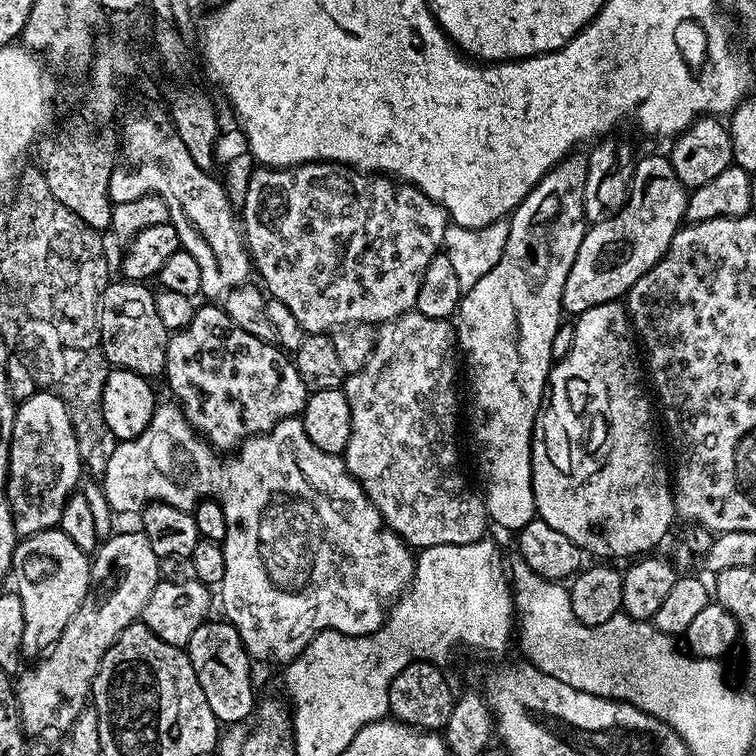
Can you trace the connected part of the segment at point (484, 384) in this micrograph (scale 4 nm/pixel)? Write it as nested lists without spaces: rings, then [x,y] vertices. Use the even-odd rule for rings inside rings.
[[[573,154],[560,161],[556,167],[551,168],[545,176],[540,179],[538,186],[526,194],[523,202],[511,213],[508,220],[508,237],[506,246],[502,250],[502,258],[490,270],[490,274],[482,274],[478,282],[474,282],[472,288],[467,289],[460,297],[458,319],[455,321],[456,343],[462,353],[462,360],[468,363],[468,380],[472,383],[472,444],[476,447],[476,460],[480,463],[480,480],[484,483],[482,499],[488,519],[493,525],[500,528],[513,528],[519,530],[537,519],[536,503],[534,502],[534,490],[532,489],[532,433],[537,431],[538,417],[542,412],[542,405],[546,400],[546,389],[550,384],[550,373],[553,366],[552,351],[550,346],[554,342],[554,334],[562,323],[562,286],[566,286],[566,274],[570,274],[570,266],[574,266],[574,258],[578,254],[578,246],[582,246],[582,238],[586,231],[586,219],[583,212],[583,187],[586,186],[588,157],[584,154]]]

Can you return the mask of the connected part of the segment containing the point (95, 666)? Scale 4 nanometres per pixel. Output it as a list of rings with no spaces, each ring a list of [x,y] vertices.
[[[143,531],[120,532],[105,539],[97,547],[94,555],[91,557],[92,577],[86,598],[58,638],[54,647],[48,649],[43,656],[35,661],[33,668],[25,667],[19,673],[15,681],[16,689],[16,708],[20,712],[20,721],[24,727],[25,733],[32,738],[40,738],[43,732],[52,732],[55,728],[67,730],[71,728],[72,723],[85,711],[86,705],[90,700],[92,683],[100,669],[102,658],[110,646],[126,630],[126,626],[137,623],[144,615],[144,607],[150,594],[154,594],[154,586],[160,583],[162,573],[162,561],[160,557],[150,550],[150,542],[144,537]]]

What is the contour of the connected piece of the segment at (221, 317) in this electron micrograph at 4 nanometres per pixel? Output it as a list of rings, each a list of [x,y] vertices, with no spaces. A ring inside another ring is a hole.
[[[204,302],[195,309],[192,323],[171,333],[163,375],[168,376],[168,388],[176,395],[178,404],[200,404],[200,396],[208,396],[204,388],[208,388],[208,384],[212,384],[212,388],[220,384],[220,360],[228,360],[232,352],[228,352],[228,344],[220,344],[220,348],[216,348],[212,340],[216,340],[216,332],[220,332],[216,324],[228,324],[230,321],[232,319],[219,303]],[[212,364],[216,364],[216,372],[212,372]]]

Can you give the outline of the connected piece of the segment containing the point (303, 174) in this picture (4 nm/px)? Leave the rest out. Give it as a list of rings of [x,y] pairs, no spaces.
[[[317,162],[314,164],[297,164],[294,168],[266,168],[263,166],[257,167],[252,174],[252,181],[248,184],[246,190],[246,198],[244,199],[244,206],[242,209],[242,235],[246,241],[246,248],[250,253],[251,263],[258,266],[258,264],[264,264],[264,284],[267,295],[273,300],[284,303],[290,310],[290,314],[294,314],[294,318],[298,318],[298,326],[302,326],[305,333],[311,334],[313,332],[322,332],[325,334],[331,333],[337,328],[345,326],[379,326],[387,322],[387,320],[393,320],[398,318],[402,314],[413,311],[416,306],[416,299],[418,298],[418,286],[422,286],[422,274],[426,274],[426,266],[430,266],[430,258],[434,258],[437,252],[441,251],[444,242],[444,232],[450,227],[450,217],[444,208],[440,204],[434,203],[426,194],[419,192],[417,188],[411,186],[397,186],[391,179],[385,178],[380,174],[361,174],[343,164],[333,164],[331,162]]]

